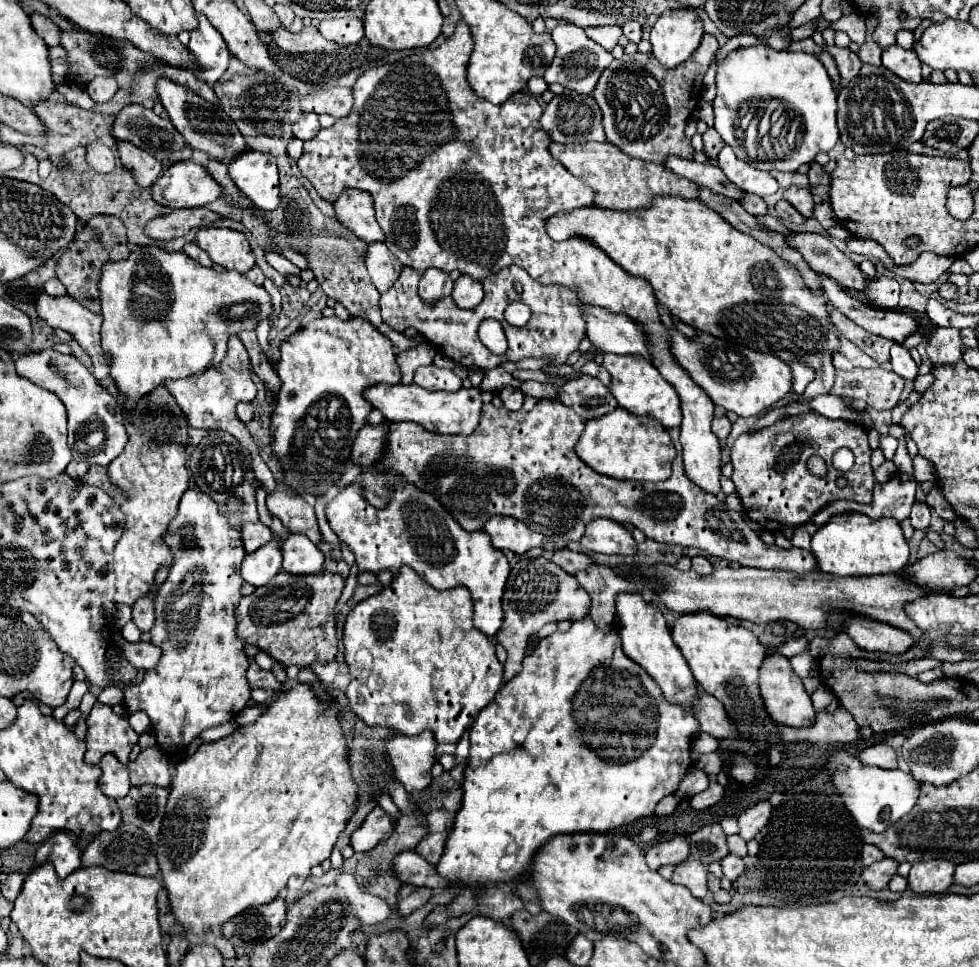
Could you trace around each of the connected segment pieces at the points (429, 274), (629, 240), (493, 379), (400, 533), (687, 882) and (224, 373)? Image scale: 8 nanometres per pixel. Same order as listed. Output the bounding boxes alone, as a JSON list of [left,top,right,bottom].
[[418,270,454,304],[546,196,838,404],[482,366,521,392],[326,476,510,640],[672,858,708,900],[164,336,276,493]]

